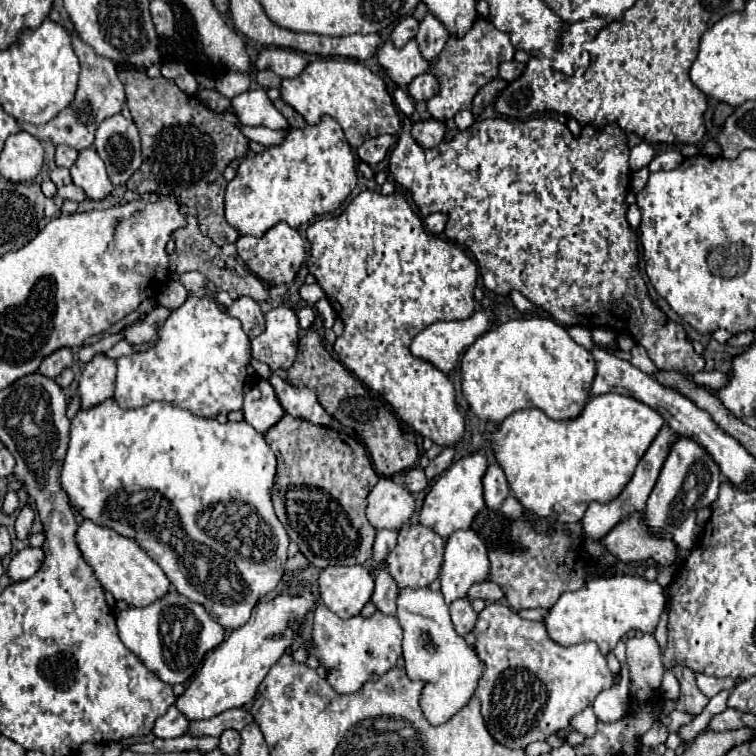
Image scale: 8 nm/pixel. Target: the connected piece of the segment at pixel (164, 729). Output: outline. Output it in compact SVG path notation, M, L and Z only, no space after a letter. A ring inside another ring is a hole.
M172 705L162 717L156 719L154 725L154 735L160 739L172 739L172 737L182 737L186 735L190 721L186 721L186 717L182 717L182 713L178 711L176 705Z

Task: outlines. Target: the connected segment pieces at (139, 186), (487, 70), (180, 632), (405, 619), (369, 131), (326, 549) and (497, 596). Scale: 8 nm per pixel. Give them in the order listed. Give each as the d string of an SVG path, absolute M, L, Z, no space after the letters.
M140 69L120 71L120 81L126 89L128 109L142 139L142 165L138 181L128 181L136 193L156 193L176 197L180 205L194 207L202 235L216 245L234 243L240 235L224 219L224 169L234 159L248 153L248 137L240 131L240 121L234 113L214 113L196 97L178 89L170 79L150 79Z
M478 19L474 23L474 27L464 37L450 37L446 47L444 47L444 51L440 53L440 57L432 63L432 73L440 81L440 93L434 95L426 103L428 113L432 115L432 119L448 121L458 111L470 109L472 99L478 93L478 89L498 77L498 65L502 61L512 61L514 59L514 51L516 49L510 43L510 37L506 33L498 31L486 19Z
M170 589L166 597L148 607L126 607L116 615L122 643L164 683L186 683L204 661L204 655L224 641L224 627L214 621L206 609Z
M402 589L398 595L400 627L404 629L402 649L406 661L406 675L414 681L426 681L420 693L420 709L430 725L446 723L458 713L474 695L476 685L484 673L478 653L460 637L450 621L448 605L440 591L430 589Z
M318 59L310 63L300 77L282 81L282 99L292 105L308 125L318 125L324 115L336 119L346 135L346 141L356 149L366 139L378 135L396 135L400 131L400 119L394 101L386 89L386 83L366 69L360 61L348 59Z
M284 415L272 429L264 433L264 439L278 457L276 483L272 487L272 501L280 523L286 527L290 539L294 539L304 557L326 569L330 565L364 565L372 557L372 543L376 529L366 519L366 497L378 483L378 473L370 461L368 451L356 441L330 427L312 425L308 421Z
M484 581L484 583L472 585L472 589L468 591L468 599L484 599L486 603L494 603L494 601L504 599L504 593L498 583Z

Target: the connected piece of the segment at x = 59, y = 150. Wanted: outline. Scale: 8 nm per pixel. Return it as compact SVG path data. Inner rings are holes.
M58 145L56 147L56 165L72 167L76 159L78 159L78 151L76 149L70 149L68 145Z

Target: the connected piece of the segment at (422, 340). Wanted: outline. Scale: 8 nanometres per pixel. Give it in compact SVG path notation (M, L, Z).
M476 311L466 321L438 321L434 325L426 327L424 331L420 331L412 339L410 353L414 357L418 357L418 359L424 359L424 361L432 363L442 373L450 373L458 365L458 357L464 353L464 349L470 347L484 331L488 331L488 327L492 325L492 321L494 321L494 315L488 313L488 311Z

